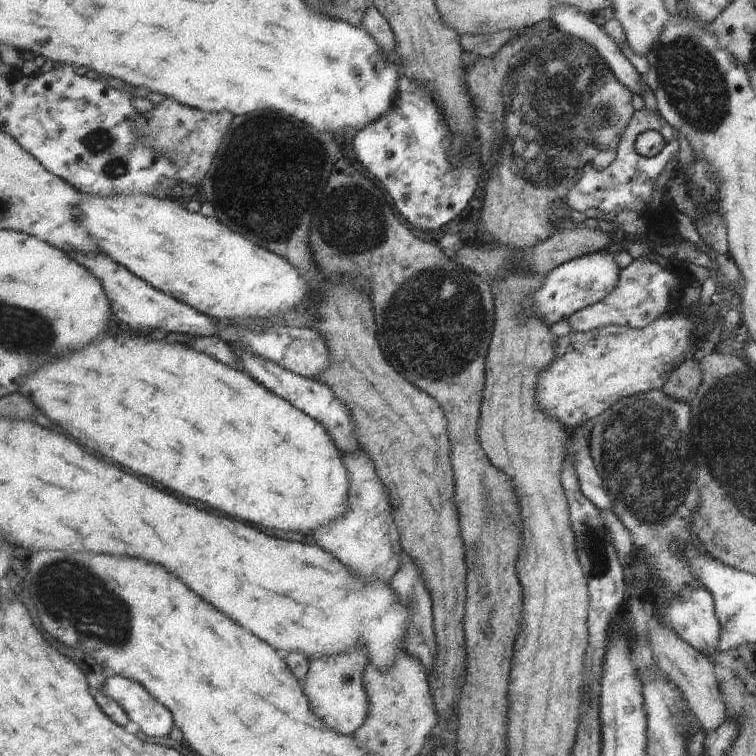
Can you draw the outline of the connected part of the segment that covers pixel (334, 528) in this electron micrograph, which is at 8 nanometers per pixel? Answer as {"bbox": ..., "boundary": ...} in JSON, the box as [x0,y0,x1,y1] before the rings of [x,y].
{"bbox":[315,454,401,582],"boundary":[[[345,454],[343,458],[347,462],[347,468],[351,470],[351,512],[343,516],[343,520],[335,520],[335,524],[321,528],[315,532],[315,540],[319,548],[331,552],[337,556],[343,564],[347,564],[351,570],[357,574],[363,574],[363,578],[375,578],[391,582],[395,572],[401,566],[399,552],[401,552],[401,540],[399,540],[399,530],[395,530],[395,520],[393,520],[393,500],[391,500],[391,488],[379,478],[377,466],[371,460],[369,454],[353,456]]]}

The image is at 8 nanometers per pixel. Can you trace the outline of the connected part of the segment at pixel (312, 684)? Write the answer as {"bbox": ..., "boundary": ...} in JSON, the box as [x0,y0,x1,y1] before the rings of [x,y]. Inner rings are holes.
{"bbox":[303,650,371,736],"boundary":[[[363,650],[359,652],[349,652],[347,656],[333,656],[327,660],[313,660],[311,662],[311,672],[303,680],[305,692],[311,698],[311,704],[315,712],[339,734],[343,736],[353,736],[365,722],[371,710],[371,696],[369,690],[365,688],[367,676],[365,676],[365,666],[369,664],[369,658]]]}

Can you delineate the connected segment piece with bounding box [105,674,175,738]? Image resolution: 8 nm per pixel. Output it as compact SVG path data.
M115 674L113 678L107 680L105 694L123 704L131 720L137 722L147 736L163 738L171 734L175 726L173 714L165 704L161 704L159 698L155 698L149 692L147 686L139 684L137 680Z

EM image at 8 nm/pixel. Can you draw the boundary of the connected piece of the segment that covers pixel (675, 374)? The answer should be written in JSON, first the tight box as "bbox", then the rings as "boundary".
{"bbox":[659,358,701,404],"boundary":[[[687,358],[683,360],[667,378],[667,382],[659,388],[659,392],[663,392],[665,396],[689,404],[693,400],[693,396],[697,394],[697,388],[701,384],[701,368],[695,360]]]}

